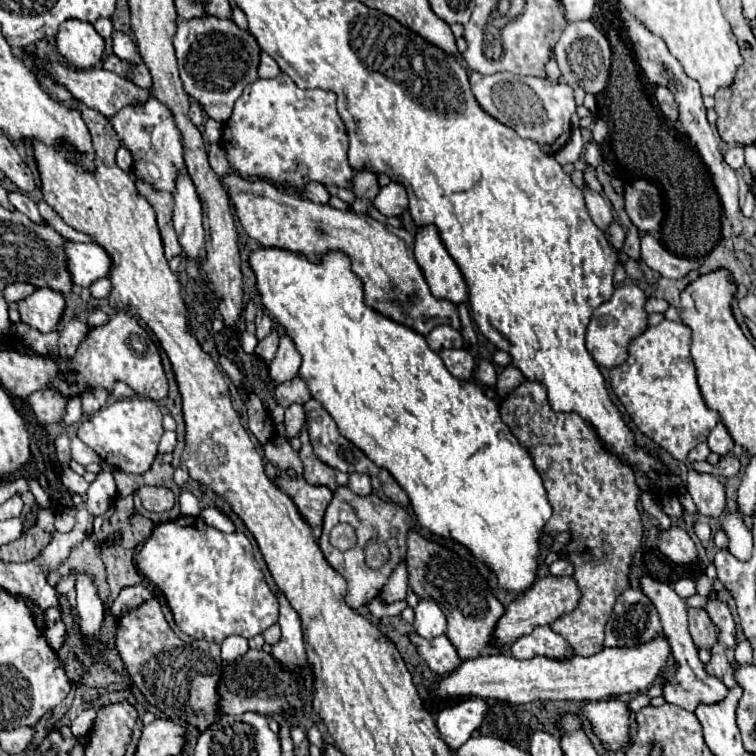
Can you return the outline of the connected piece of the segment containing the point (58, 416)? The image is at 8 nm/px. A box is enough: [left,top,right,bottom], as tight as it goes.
[29,389,67,425]

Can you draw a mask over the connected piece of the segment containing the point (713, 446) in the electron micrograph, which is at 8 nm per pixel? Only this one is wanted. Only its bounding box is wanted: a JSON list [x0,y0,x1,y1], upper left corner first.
[707,421,733,455]

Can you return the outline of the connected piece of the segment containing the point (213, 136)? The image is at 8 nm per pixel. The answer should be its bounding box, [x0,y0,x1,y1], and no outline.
[205,117,221,143]

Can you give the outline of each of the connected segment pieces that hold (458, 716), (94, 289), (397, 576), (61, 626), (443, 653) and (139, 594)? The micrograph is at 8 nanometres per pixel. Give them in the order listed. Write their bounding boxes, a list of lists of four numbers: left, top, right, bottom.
[[437,699,487,751],[91,279,113,299],[381,563,407,603],[45,621,65,651],[409,633,461,675],[111,585,149,619]]

